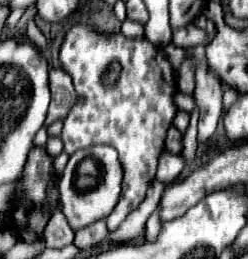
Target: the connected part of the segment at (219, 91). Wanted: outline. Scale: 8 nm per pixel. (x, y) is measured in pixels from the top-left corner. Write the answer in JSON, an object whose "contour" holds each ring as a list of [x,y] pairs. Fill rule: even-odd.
{"contour":[[[199,59],[195,79],[197,79],[197,87],[195,87],[193,97],[201,111],[197,141],[205,143],[217,129],[217,121],[221,117],[221,97],[223,97],[225,87],[223,83],[219,83],[219,79],[215,79],[211,71],[207,71],[205,59]]]}

